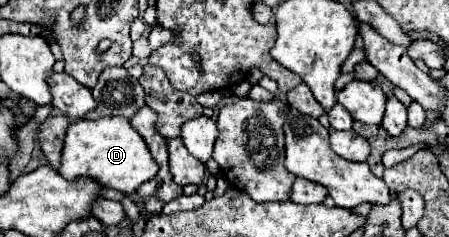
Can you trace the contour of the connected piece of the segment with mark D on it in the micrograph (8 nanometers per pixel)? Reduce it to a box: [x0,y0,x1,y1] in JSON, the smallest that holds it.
[58,118,158,194]

